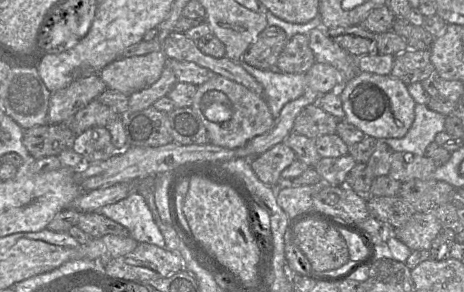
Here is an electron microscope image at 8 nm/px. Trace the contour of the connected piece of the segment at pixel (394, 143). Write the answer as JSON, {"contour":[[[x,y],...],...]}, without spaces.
{"contour":[[[415,105],[415,118],[409,131],[402,138],[381,140],[394,152],[409,152],[425,155],[427,146],[435,140],[437,133],[445,130],[446,116],[430,110],[427,105]]]}

